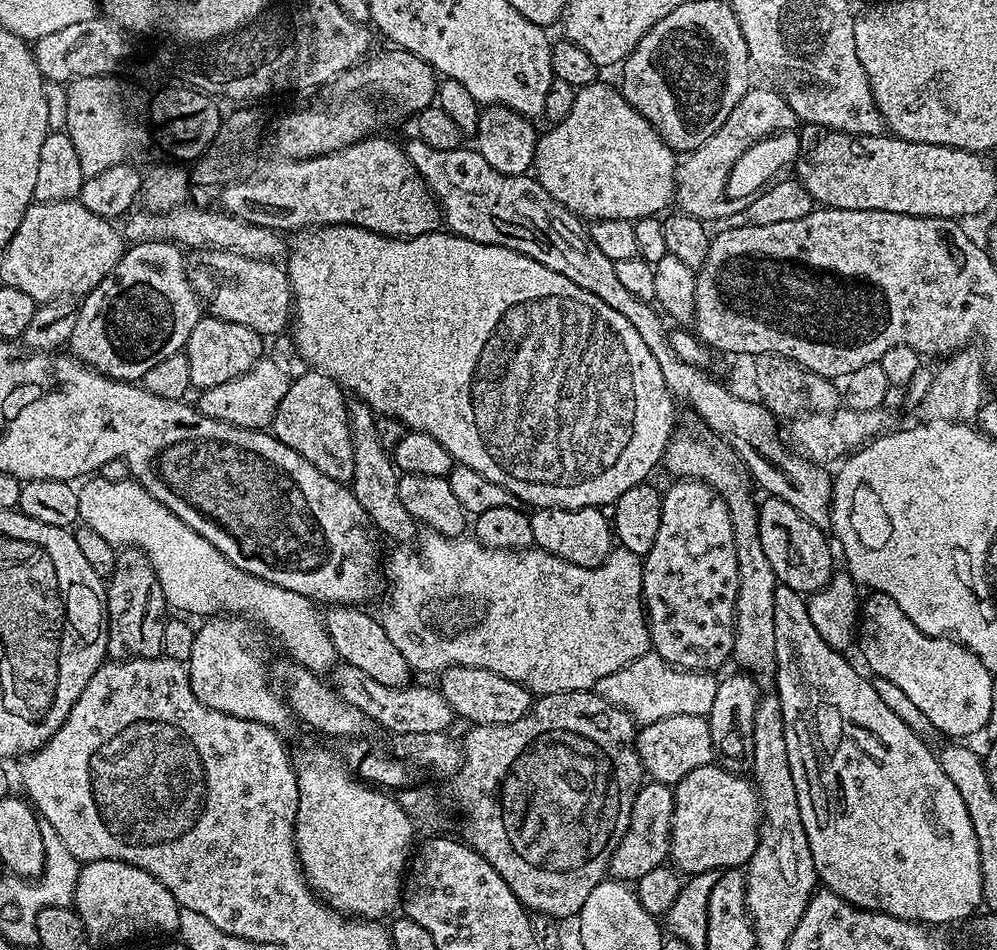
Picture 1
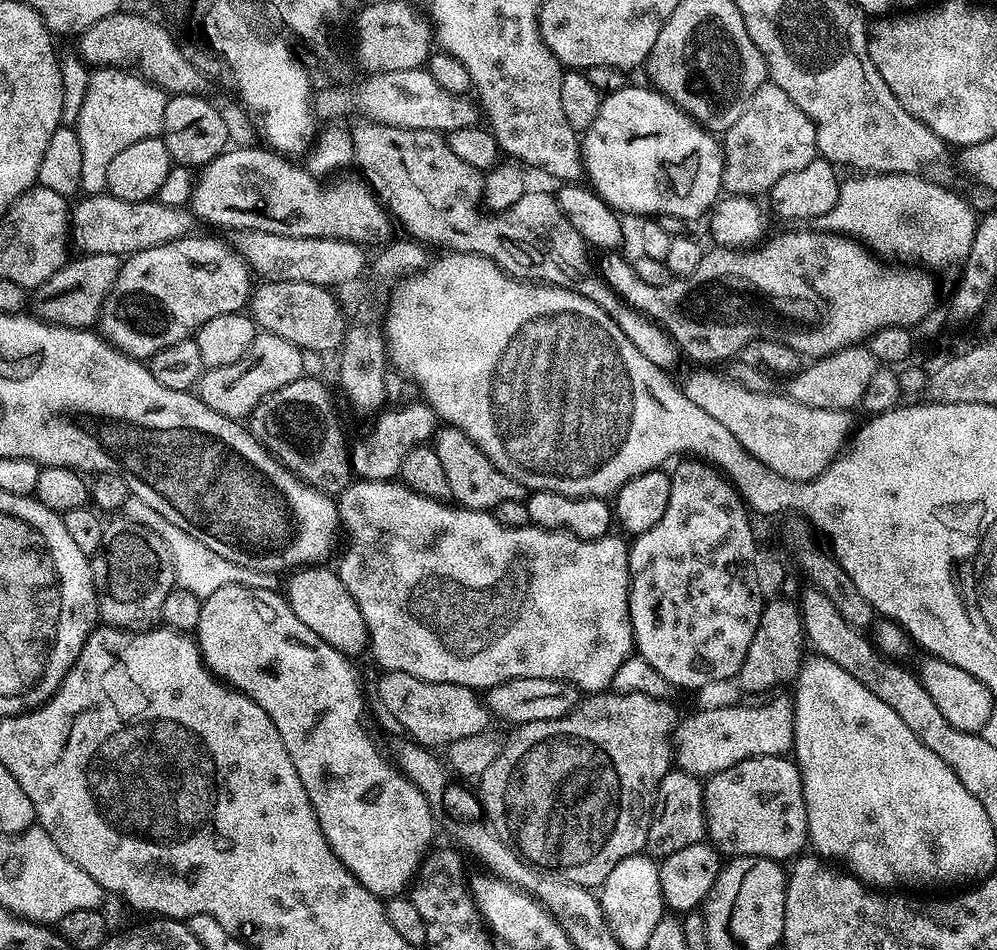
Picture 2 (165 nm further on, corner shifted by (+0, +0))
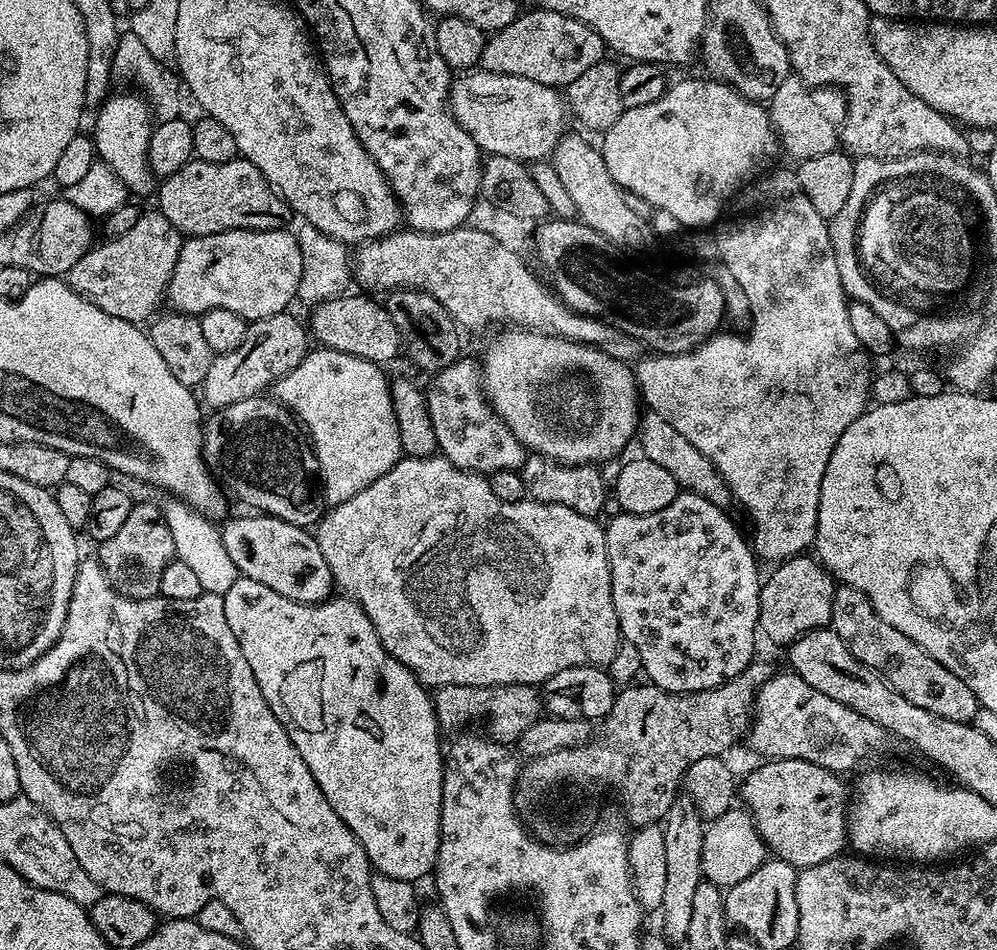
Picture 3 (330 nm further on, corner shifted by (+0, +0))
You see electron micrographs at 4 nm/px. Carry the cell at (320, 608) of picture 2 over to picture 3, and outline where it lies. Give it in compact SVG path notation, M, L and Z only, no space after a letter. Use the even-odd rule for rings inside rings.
M248 515L252 516L236 516L221 527L223 546L240 576L262 582L262 586L278 590L282 598L303 604L315 604L333 595L330 566L326 566L326 558L322 558L316 537L308 528L299 528L277 516Z

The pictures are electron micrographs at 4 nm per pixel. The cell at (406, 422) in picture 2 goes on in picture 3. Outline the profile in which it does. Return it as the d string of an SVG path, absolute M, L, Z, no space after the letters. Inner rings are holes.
M316 346L309 351L307 356L302 358L302 362L298 362L298 366L294 366L294 370L290 370L290 374L286 374L282 379L276 381L274 385L275 399L279 400L284 407L289 408L294 413L297 420L300 421L311 445L312 451L316 453L315 467L320 468L320 480L324 483L324 496L328 499L329 505L341 504L350 498L354 498L354 494L358 494L358 490L366 490L366 486L370 486L370 482L378 482L378 478L382 478L382 474L386 474L391 468L402 458L400 451L400 439L398 438L398 422L396 421L396 411L392 405L392 390L390 387L389 377L384 377L385 369L381 365L370 362L366 358L358 358L354 354L346 354L339 352L333 348L325 348Z

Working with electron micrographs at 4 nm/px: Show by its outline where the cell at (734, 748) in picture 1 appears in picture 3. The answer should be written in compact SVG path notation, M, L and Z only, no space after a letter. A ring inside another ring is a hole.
M801 554L791 556L773 568L776 569L769 576L767 573L760 586L759 631L777 640L781 646L787 646L810 630L829 627L832 623L834 580L819 559Z

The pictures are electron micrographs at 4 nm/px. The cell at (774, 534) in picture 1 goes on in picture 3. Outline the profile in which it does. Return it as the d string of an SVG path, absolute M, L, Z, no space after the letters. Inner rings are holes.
M840 584L835 589L832 597L832 623L830 625L846 642L850 654L858 658L870 670L874 670L888 683L891 688L898 690L906 702L914 702L914 706L922 706L922 710L930 710L930 714L938 714L942 718L954 718L954 722L967 724L972 722L976 716L978 705L974 690L958 678L938 658L934 658L918 642L906 638L902 630L894 630L890 622L882 622L870 606L870 602L858 590L850 586Z

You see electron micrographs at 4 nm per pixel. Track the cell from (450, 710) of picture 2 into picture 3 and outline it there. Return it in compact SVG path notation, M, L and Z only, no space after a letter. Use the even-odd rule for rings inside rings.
M495 684L494 686L442 686L435 689L436 717L441 729L464 730L475 720L488 723L487 735L501 742L515 742L542 715L542 696L531 684Z

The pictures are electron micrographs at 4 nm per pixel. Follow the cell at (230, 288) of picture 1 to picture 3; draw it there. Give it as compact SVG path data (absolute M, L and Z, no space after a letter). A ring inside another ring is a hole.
M343 294L334 297L332 300L322 301L311 309L312 324L310 320L310 332L314 337L317 345L325 348L333 348L339 352L346 354L354 354L358 358L366 358L370 362L381 366L388 366L388 363L395 358L396 355L401 355L402 341L398 326L394 326L394 322L390 318L387 307L383 303L380 304L379 299L373 298L368 294L360 294L364 296L350 296Z

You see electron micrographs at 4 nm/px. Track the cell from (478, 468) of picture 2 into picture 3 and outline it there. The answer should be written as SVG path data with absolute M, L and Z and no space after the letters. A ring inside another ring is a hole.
M458 358L450 366L435 373L429 379L432 381L426 384L430 423L434 425L434 438L439 455L444 456L451 464L467 472L479 472L481 474L491 474L498 470L519 472L530 453L522 446L522 442L518 442L518 438L514 438L510 426L506 426L506 422L502 422L502 418L488 403L488 398L484 394L482 372L477 361L475 364L472 360L464 359Z

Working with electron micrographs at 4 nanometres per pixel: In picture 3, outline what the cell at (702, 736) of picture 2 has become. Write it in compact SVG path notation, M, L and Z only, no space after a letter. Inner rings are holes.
M791 670L777 671L756 690L756 703L750 721L750 740L758 755L768 760L805 760L837 774L852 772L871 756L884 752L890 737L882 726L862 718L850 706L834 702L822 690L814 690Z

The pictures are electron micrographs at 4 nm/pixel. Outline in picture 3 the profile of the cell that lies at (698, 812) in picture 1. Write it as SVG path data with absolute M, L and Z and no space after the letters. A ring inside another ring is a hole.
M768 760L761 768L749 774L738 788L738 796L743 807L752 816L769 853L775 859L784 860L793 868L809 868L818 866L818 862L826 862L841 855L845 851L848 839L847 805L848 797L844 784L837 773L826 770L822 766L814 766L814 762L805 760Z

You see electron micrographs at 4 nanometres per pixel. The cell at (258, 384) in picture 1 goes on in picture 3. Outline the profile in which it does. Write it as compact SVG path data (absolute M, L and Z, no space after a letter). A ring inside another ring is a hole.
M291 311L279 312L270 318L251 321L246 330L246 339L242 342L242 346L237 346L235 350L230 350L221 356L213 355L210 371L206 373L202 385L205 400L203 400L203 403L205 405L208 403L209 409L225 408L234 402L242 402L251 396L267 393L276 381L282 379L286 374L290 374L290 370L294 370L294 366L298 366L298 362L302 362L302 358L307 356L310 351L310 332L305 321L303 324L298 317L292 315Z

